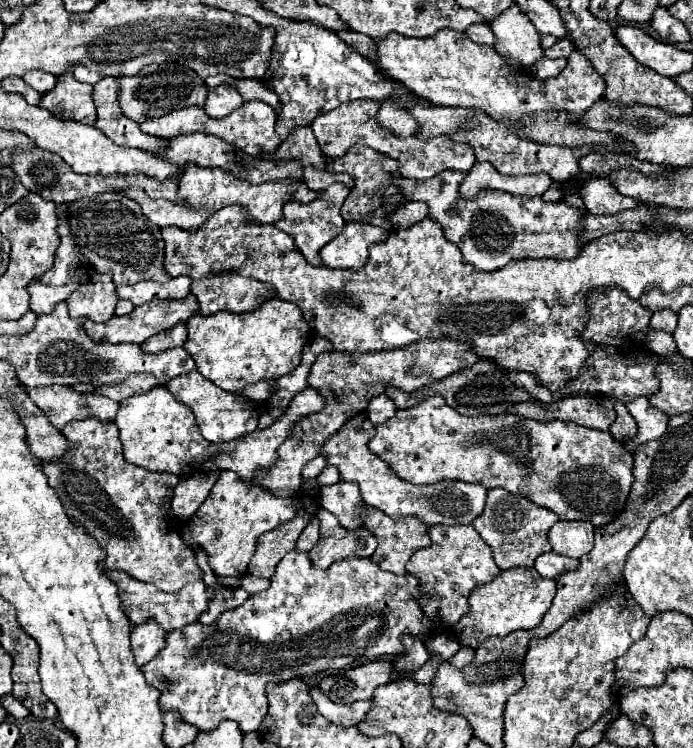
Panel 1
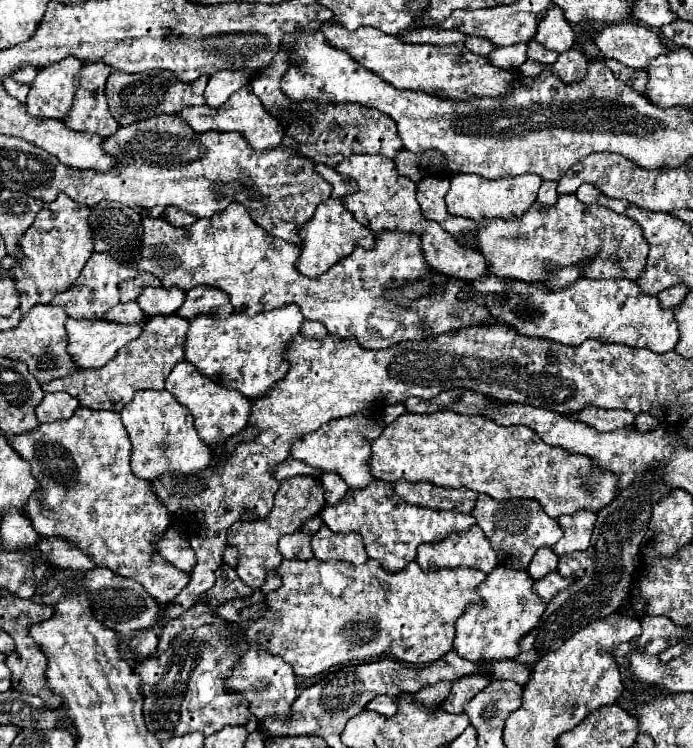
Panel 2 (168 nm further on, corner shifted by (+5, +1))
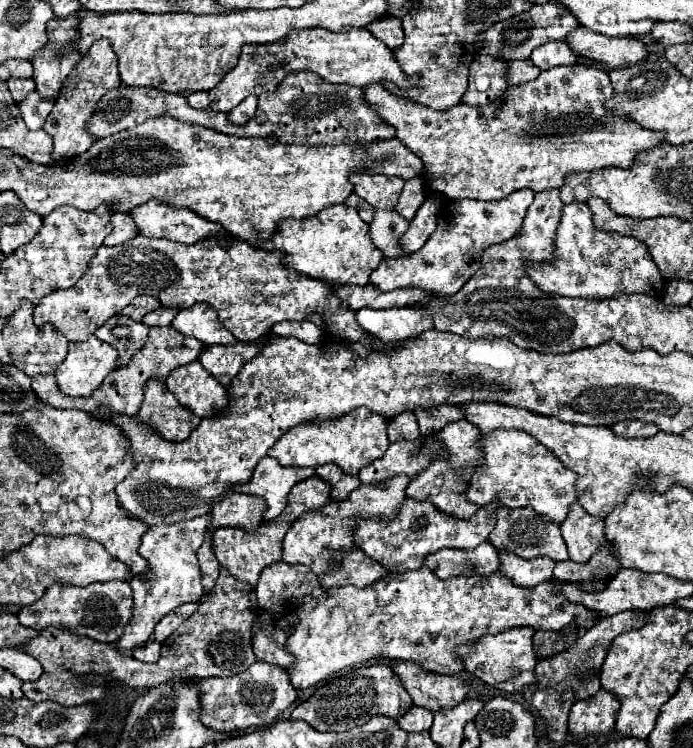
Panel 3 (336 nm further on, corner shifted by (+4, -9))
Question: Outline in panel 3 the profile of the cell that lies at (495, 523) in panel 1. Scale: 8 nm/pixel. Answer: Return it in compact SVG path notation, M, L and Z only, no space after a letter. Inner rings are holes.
M498 507L494 513L496 513L496 525L494 525L492 533L488 535L488 543L492 543L498 551L508 551L522 559L534 559L540 555L546 555L554 561L568 559L568 551L566 551L566 543L560 535L560 527L556 523L552 523L548 517L538 515L532 507L524 507L524 509Z

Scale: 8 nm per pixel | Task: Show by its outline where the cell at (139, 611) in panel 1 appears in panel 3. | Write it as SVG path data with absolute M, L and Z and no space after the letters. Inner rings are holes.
M108 581L108 583L90 583L88 587L74 587L74 585L60 585L54 583L52 587L48 587L48 591L42 595L40 601L36 601L30 607L24 607L18 613L18 619L24 627L32 627L32 629L44 629L44 627L64 627L70 629L78 635L86 635L90 639L102 641L102 643L116 643L120 639L120 635L124 633L124 627L130 623L132 619L132 591L130 585L124 581Z

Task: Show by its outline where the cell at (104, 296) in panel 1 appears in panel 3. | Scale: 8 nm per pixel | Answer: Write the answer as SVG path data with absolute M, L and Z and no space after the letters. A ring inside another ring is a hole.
M136 235L122 245L100 247L88 263L88 271L74 287L54 291L36 305L34 323L52 323L68 341L84 341L138 293L144 293L158 297L166 307L184 309L194 303L206 303L218 311L222 325L244 343L260 339L280 321L312 321L334 337L364 343L364 347L380 353L392 353L404 345L404 341L384 345L380 339L372 339L356 323L356 313L336 299L334 287L284 267L282 257L284 253L280 251L254 249L232 235L228 235L226 247L220 245L220 239L182 245Z

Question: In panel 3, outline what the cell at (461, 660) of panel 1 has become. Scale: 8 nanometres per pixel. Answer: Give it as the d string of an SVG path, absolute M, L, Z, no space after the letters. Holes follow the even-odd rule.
M414 705L404 715L400 715L396 723L406 731L428 731L432 727L432 717L434 717L432 711Z

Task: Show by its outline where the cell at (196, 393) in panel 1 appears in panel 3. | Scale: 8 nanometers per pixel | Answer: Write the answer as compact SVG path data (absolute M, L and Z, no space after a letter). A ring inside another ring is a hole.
M198 361L172 371L166 379L166 387L196 417L216 417L230 407L226 389L220 387L220 383L216 383Z

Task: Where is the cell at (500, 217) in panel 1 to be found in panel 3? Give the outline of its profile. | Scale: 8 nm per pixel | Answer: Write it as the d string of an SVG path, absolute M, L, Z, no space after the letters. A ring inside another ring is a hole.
M586 203L564 205L560 225L556 229L554 259L548 263L526 261L526 275L544 291L564 297L608 299L624 293L660 293L666 285L648 247L636 237L616 235L616 231L600 231Z

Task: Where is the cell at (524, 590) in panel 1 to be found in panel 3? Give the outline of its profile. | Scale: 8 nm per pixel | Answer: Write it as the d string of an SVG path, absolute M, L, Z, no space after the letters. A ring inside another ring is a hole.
M514 627L496 635L482 635L476 643L462 643L456 647L456 657L464 663L464 671L480 677L486 685L506 691L506 693L520 693L526 685L536 683L534 665L536 653L532 651L532 637L536 629L532 627Z

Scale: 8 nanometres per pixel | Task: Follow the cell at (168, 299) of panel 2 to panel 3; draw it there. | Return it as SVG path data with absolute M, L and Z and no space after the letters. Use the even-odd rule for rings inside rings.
M158 307L156 311L150 311L148 315L144 315L142 323L146 323L148 327L154 327L154 325L170 325L172 319L178 315L178 307Z

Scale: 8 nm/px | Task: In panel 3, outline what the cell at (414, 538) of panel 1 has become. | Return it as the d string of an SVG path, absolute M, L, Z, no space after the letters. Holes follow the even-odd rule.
M406 499L406 503L400 505L396 517L390 521L376 519L376 517L368 517L368 519L356 517L354 519L356 521L354 543L370 559L376 559L380 565L384 565L386 571L390 571L390 573L412 571L422 565L422 561L428 553L436 553L438 549L444 549L444 547L474 549L476 545L484 543L496 523L496 519L494 519L496 507L498 507L498 503L492 503L492 505L478 509L478 513L472 519L456 519L456 517L448 517L446 513L440 513L428 501Z

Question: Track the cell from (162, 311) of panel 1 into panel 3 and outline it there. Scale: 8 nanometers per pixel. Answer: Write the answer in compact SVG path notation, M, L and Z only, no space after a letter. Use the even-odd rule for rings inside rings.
M90 335L86 341L68 343L68 355L56 369L56 383L64 395L88 397L116 369L116 363L116 349Z

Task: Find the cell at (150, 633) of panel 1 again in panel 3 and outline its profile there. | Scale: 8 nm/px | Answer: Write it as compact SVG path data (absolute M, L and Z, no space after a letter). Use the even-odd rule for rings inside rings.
M148 641L148 643L140 645L140 647L136 647L132 655L136 659L144 661L144 663L154 663L154 661L160 659L160 643L158 641Z

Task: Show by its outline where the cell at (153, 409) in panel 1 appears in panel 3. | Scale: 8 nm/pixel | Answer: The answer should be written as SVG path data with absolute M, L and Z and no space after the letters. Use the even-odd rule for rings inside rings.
M156 379L146 385L144 401L136 417L168 441L184 441L200 423L200 419L182 407L168 387Z

